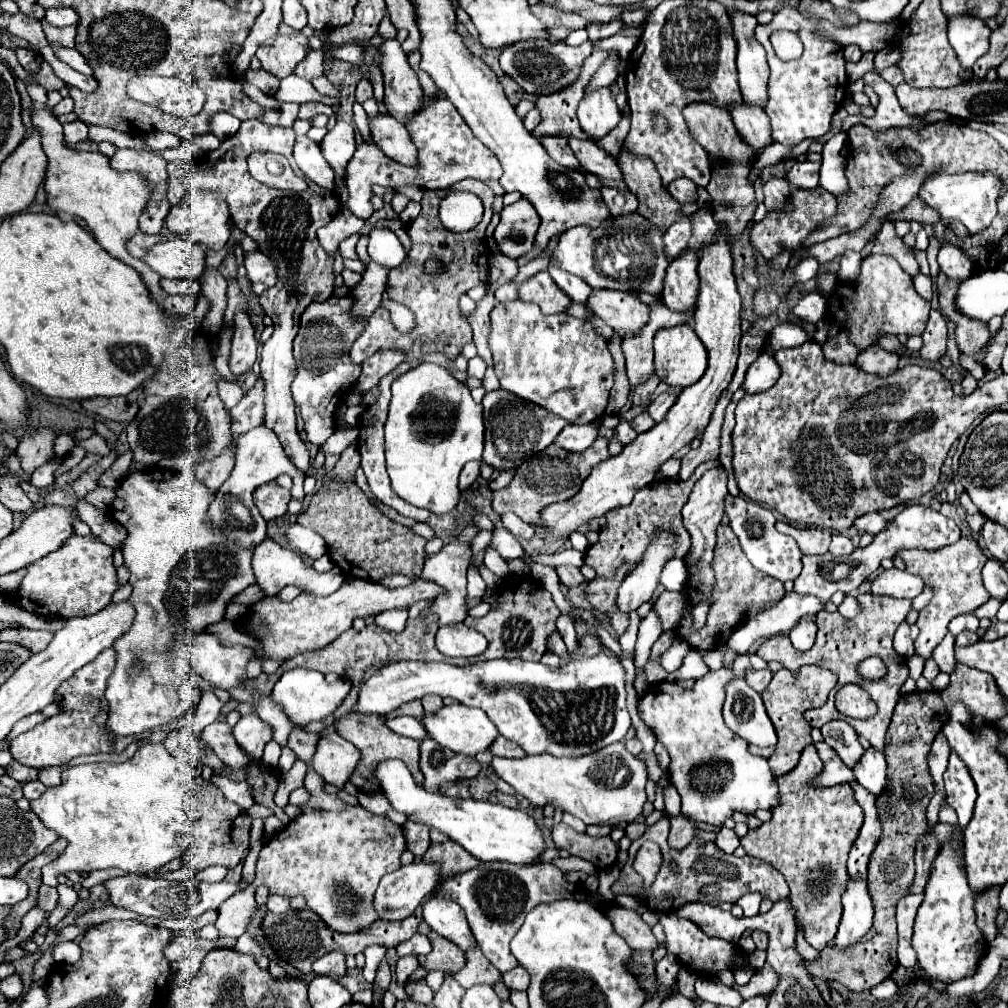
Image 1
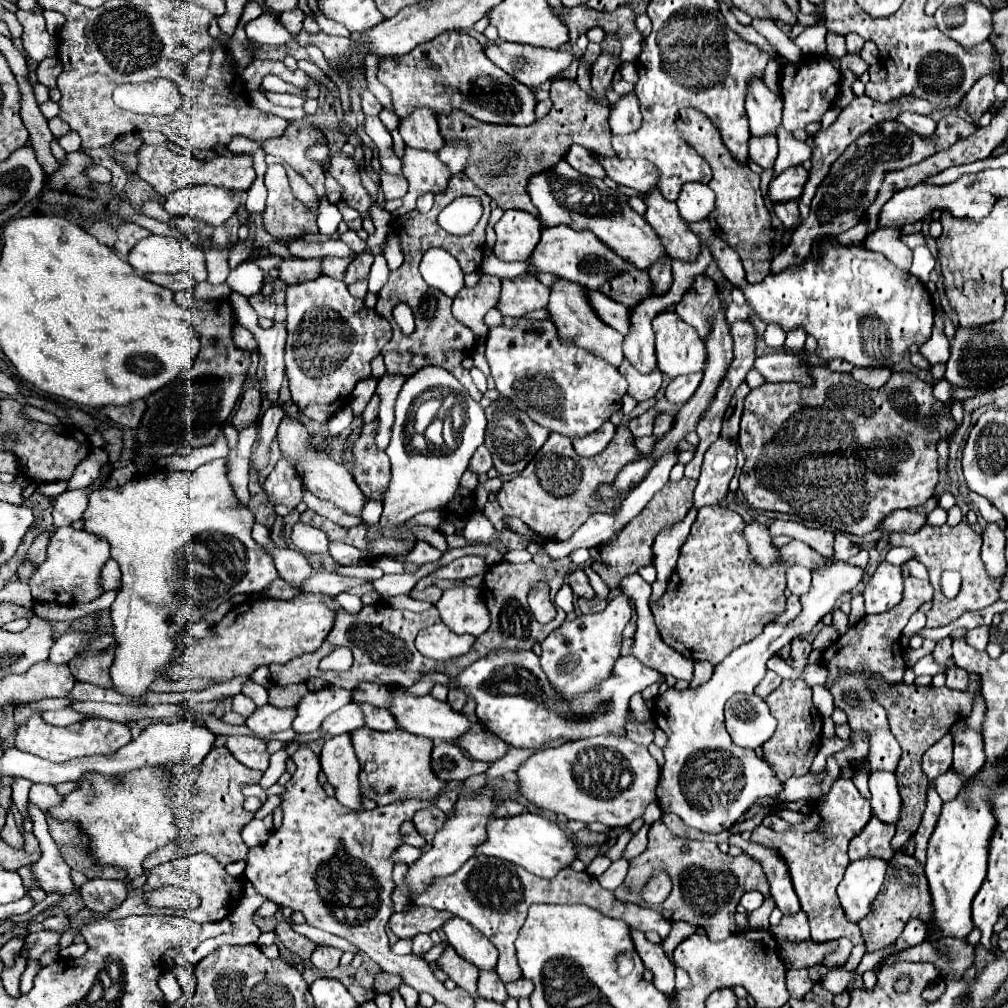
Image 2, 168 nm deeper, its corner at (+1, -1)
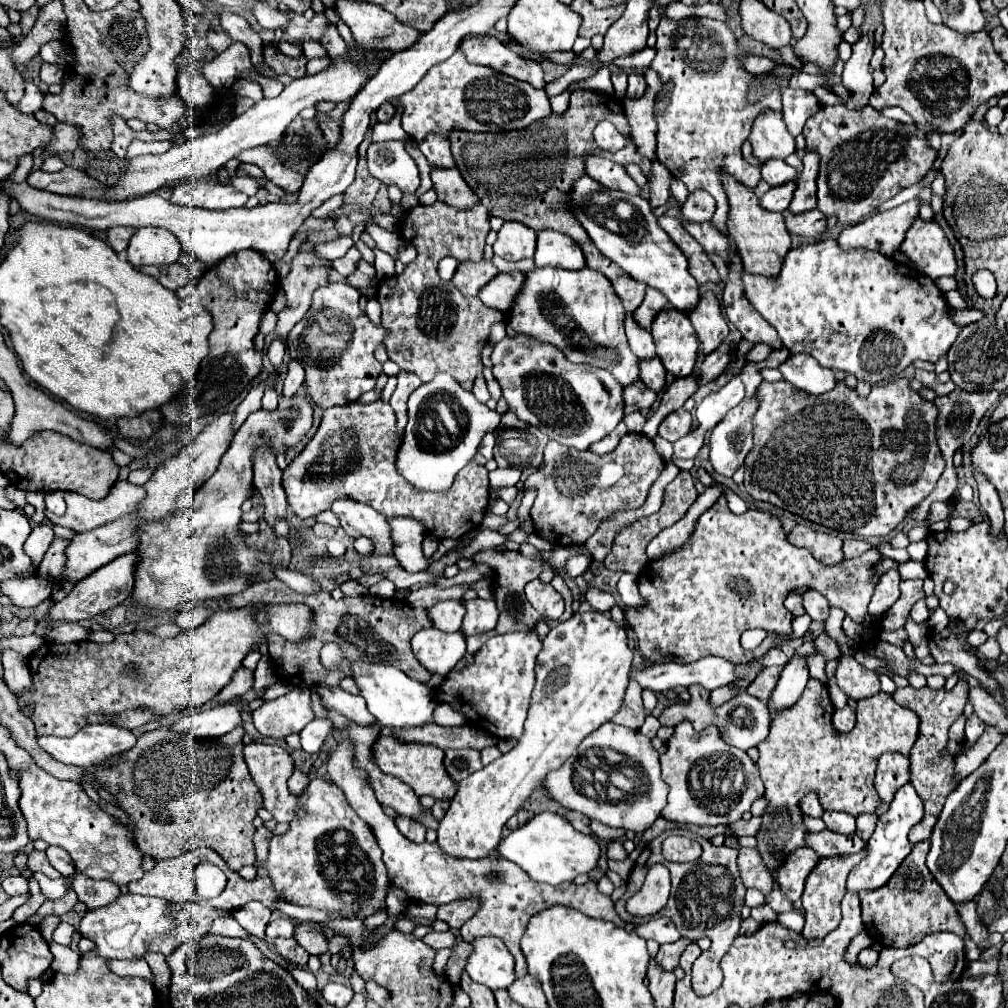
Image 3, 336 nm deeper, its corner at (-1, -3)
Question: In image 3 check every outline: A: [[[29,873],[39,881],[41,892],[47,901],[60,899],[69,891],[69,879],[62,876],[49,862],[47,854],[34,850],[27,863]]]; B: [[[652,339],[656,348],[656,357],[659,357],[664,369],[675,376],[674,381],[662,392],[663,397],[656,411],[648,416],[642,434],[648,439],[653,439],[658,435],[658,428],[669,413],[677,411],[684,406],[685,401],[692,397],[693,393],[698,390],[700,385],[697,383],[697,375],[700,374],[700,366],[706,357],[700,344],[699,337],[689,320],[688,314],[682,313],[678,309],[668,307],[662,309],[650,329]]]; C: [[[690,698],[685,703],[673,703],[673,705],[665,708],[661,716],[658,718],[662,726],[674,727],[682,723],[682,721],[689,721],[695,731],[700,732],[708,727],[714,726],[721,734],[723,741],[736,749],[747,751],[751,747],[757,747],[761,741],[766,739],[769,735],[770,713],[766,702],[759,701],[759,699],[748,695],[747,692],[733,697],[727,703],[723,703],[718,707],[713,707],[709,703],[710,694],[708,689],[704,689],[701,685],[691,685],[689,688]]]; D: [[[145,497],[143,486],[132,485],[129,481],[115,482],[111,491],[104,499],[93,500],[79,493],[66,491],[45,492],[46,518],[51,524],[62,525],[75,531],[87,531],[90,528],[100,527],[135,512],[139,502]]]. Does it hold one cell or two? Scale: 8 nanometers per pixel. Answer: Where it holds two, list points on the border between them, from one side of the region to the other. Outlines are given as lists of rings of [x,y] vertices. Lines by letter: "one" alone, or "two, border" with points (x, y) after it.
A: two, border (33, 875), (38, 871), (52, 879), (61, 876)
B: two, border (699, 343), (696, 361), (691, 372), (686, 376), (675, 378)
C: one
D: two, border (66, 492), (63, 496), (65, 504), (64, 513), (55, 515), (49, 511), (46, 512)

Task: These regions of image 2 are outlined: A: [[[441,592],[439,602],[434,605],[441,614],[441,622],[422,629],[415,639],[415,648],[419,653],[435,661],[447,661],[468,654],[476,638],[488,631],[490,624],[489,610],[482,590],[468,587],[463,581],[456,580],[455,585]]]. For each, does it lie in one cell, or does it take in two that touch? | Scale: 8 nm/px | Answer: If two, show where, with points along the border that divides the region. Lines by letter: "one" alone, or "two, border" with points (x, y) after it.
A: two, border (441, 622), (455, 632), (469, 633), (476, 637)

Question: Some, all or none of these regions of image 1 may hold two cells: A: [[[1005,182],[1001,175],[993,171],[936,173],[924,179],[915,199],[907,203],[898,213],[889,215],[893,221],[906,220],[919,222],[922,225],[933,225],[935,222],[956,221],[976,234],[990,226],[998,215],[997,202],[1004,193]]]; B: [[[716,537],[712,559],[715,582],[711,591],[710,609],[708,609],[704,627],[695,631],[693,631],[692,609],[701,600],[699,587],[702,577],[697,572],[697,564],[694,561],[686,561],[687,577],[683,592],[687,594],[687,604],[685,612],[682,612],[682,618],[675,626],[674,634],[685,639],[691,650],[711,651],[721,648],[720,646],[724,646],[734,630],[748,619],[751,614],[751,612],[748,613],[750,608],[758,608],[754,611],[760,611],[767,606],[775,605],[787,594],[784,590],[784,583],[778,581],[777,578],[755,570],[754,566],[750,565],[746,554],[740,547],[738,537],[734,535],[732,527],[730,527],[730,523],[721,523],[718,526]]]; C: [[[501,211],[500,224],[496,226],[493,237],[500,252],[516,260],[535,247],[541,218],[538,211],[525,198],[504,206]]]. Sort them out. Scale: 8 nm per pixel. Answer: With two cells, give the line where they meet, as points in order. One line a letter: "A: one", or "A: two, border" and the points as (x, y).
A: two, border (916, 198), (931, 208), (941, 219)
B: one
C: one

